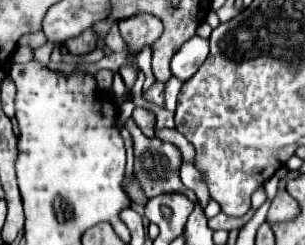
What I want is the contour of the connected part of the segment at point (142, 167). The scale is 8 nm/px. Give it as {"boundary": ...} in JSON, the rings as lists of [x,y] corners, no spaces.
{"boundary":[[[131,121],[125,125],[129,129],[129,133],[133,135],[133,149],[135,149],[135,179],[141,187],[141,191],[145,193],[145,197],[155,197],[161,193],[171,193],[171,191],[179,191],[183,195],[187,195],[191,201],[195,201],[195,193],[191,189],[187,189],[181,179],[179,179],[179,167],[181,167],[181,151],[167,141],[161,139],[149,139],[141,133],[141,129]]]}

